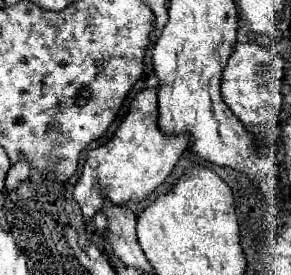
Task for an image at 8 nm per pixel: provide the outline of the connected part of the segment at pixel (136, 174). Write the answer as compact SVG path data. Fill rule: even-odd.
M146 88L136 94L136 98L130 102L130 110L118 122L114 136L88 152L82 176L74 186L74 198L82 208L84 220L90 220L102 208L104 196L108 196L114 204L128 204L132 200L130 196L136 196L136 200L146 200L150 192L166 182L174 164L188 148L190 136L186 132L166 136L158 128L156 94L158 88Z

